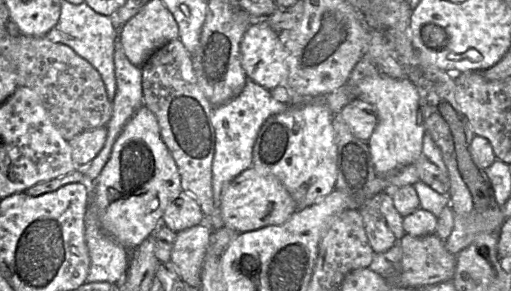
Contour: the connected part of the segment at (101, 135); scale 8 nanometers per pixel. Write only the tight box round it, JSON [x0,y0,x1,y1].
[71,126,107,167]

